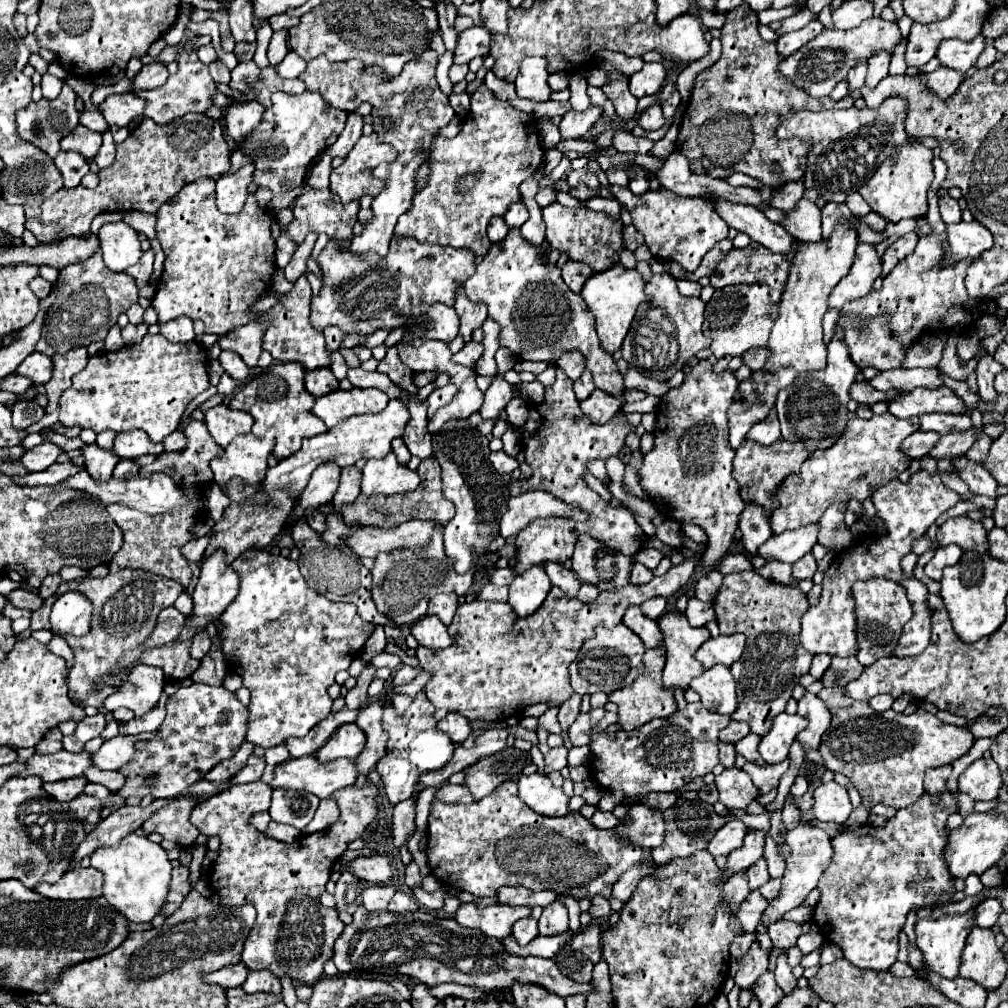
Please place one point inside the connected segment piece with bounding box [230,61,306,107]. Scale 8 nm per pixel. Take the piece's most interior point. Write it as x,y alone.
248,78

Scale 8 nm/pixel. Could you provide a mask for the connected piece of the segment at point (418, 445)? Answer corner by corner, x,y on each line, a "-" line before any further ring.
408,399
406,401
408,405
408,411
410,411
410,421
406,425
406,431
404,431
404,443
406,447
410,449
412,455
420,457
420,459
426,459
426,457
432,457
432,435
428,433
428,419
426,419
426,409
428,409
428,403
426,401
412,401

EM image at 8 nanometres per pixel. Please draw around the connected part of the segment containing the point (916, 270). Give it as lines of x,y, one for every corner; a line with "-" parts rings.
934,157
934,183
930,187
930,211
926,219
930,225
936,229
932,235
922,237
916,245
913,253
906,256
886,277
882,283
880,291
870,291
866,297
854,299
852,303
846,303
840,311
840,315
856,315
856,319
872,319
876,315
888,315
888,327
904,347
912,347
918,337
924,331
940,331
940,329
950,329
950,331
964,331
968,333
972,329
972,323
976,323
976,317
982,317
986,311
980,305
978,299
972,299
966,291
964,277
966,269
972,263
972,259
941,265
940,258
943,255
942,242
946,238
946,225
940,219
938,213
938,197
936,191
944,181
946,175
946,165
940,157

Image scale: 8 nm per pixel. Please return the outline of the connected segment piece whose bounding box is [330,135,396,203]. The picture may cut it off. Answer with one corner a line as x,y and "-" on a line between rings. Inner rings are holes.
362,135
356,147
346,155
344,163
330,173
330,191
342,199
342,203
358,201
364,193
376,197
384,187
384,181
374,179
370,169
382,161
394,161
396,151
392,145
378,143
376,135

